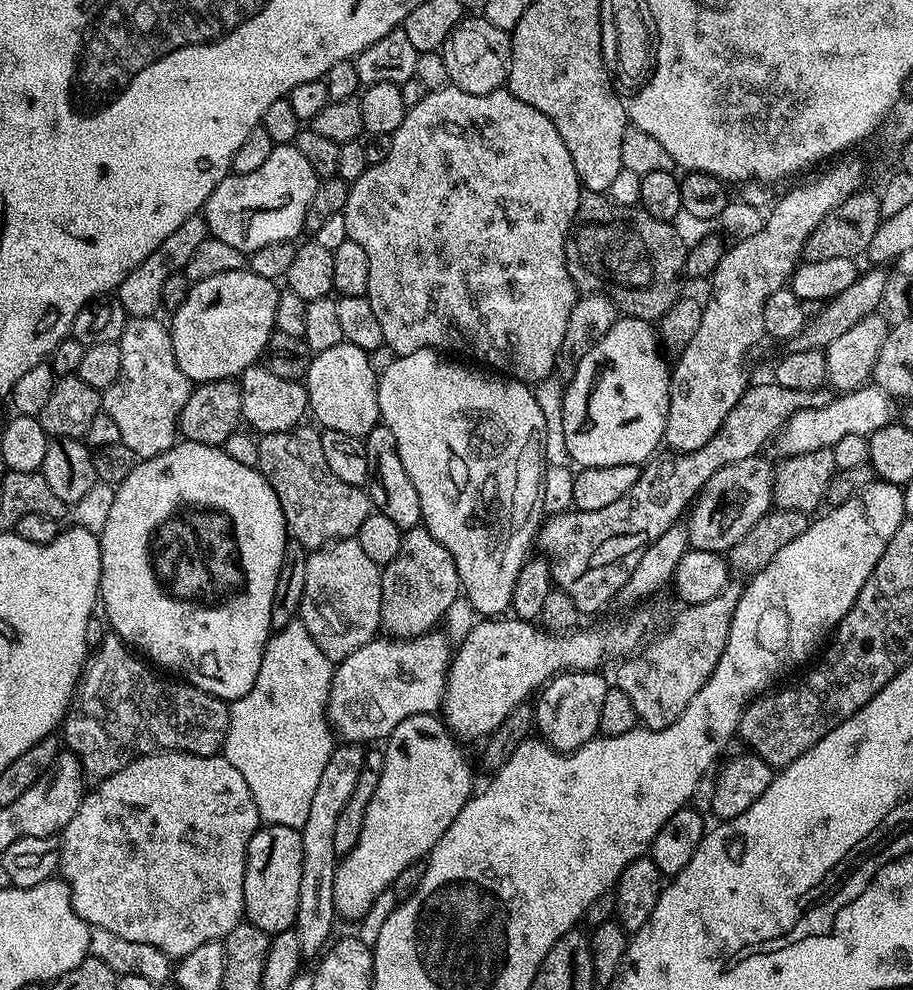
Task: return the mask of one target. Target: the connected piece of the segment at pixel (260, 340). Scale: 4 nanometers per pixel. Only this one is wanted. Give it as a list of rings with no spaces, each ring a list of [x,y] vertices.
[[[247,270],[214,274],[214,278],[195,281],[192,289],[184,296],[184,301],[176,308],[176,317],[170,320],[174,358],[186,374],[186,378],[196,384],[209,384],[212,380],[231,380],[239,377],[250,365],[257,363],[264,355],[264,347],[272,337],[276,326],[276,311],[281,289],[277,281],[258,278],[258,274]]]

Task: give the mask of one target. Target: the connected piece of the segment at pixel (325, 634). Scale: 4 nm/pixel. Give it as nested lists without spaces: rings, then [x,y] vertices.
[[[354,538],[334,540],[309,555],[306,562],[306,586],[302,586],[298,616],[326,658],[334,662],[345,660],[354,654],[354,650],[366,646],[366,642],[377,639],[382,628],[381,571],[381,565],[370,562]]]

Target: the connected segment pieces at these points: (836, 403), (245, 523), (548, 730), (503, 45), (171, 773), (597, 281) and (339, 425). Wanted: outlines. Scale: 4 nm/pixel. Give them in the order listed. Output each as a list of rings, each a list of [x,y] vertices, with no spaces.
[[[855,388],[852,392],[837,395],[826,406],[818,406],[814,410],[800,410],[776,433],[774,448],[781,452],[781,457],[787,458],[798,454],[810,454],[810,450],[833,448],[848,434],[869,437],[874,430],[882,430],[882,426],[893,423],[892,404],[893,397],[886,395],[881,388]]]
[[[193,440],[177,442],[162,454],[141,459],[134,466],[134,470],[130,470],[124,481],[115,485],[115,489],[114,503],[110,515],[106,517],[106,526],[98,534],[102,558],[98,604],[107,627],[129,648],[151,661],[157,669],[169,668],[170,671],[177,672],[172,674],[222,701],[231,702],[242,698],[258,678],[264,647],[274,631],[272,627],[274,586],[278,586],[278,570],[282,570],[284,551],[290,539],[288,524],[284,520],[282,506],[278,502],[278,494],[274,494],[270,482],[266,482],[259,468],[242,466],[242,462],[234,462],[234,458],[230,458],[230,454],[226,454],[223,447],[215,444],[199,444]]]
[[[599,671],[561,672],[540,689],[534,703],[534,728],[545,744],[567,754],[575,748],[581,748],[600,732],[602,701],[610,687],[609,677],[607,680],[600,675],[604,674]]]
[[[465,18],[446,38],[442,55],[451,87],[461,88],[470,94],[490,94],[508,79],[508,67],[512,61],[512,38],[509,33],[498,30],[498,26],[490,26],[488,20]]]
[[[151,752],[149,756],[139,756],[134,762],[122,766],[118,774],[110,774],[110,778],[99,781],[96,788],[85,795],[78,806],[78,814],[70,818],[70,822],[59,833],[60,867],[59,875],[70,890],[70,898],[74,910],[80,918],[93,928],[110,930],[118,934],[118,938],[130,938],[130,942],[146,942],[146,946],[158,946],[166,955],[179,958],[190,954],[190,950],[203,946],[206,942],[223,941],[234,926],[244,920],[244,871],[248,857],[250,838],[262,826],[258,806],[254,806],[254,794],[250,794],[250,786],[246,786],[246,778],[230,766],[223,755],[195,756],[189,752]]]
[[[590,191],[581,195],[576,221],[568,233],[564,264],[581,293],[609,296],[624,316],[649,322],[659,321],[666,314],[666,310],[670,310],[670,306],[674,306],[681,299],[680,276],[685,275],[684,262],[688,259],[689,245],[684,245],[675,223],[654,218],[639,206],[631,208],[628,204],[615,204],[614,201],[607,200],[608,198],[607,195]]]
[[[347,342],[313,355],[306,377],[308,406],[311,419],[316,419],[321,429],[342,430],[342,434],[364,438],[381,423],[376,389],[378,372],[368,360],[369,353]]]

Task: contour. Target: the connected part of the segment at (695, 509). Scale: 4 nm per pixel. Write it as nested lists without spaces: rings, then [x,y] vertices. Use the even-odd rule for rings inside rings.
[[[763,455],[742,458],[730,466],[722,466],[710,478],[704,491],[696,497],[686,516],[689,545],[698,550],[727,553],[734,542],[741,540],[766,513],[773,511],[772,477],[773,461],[764,460]]]

